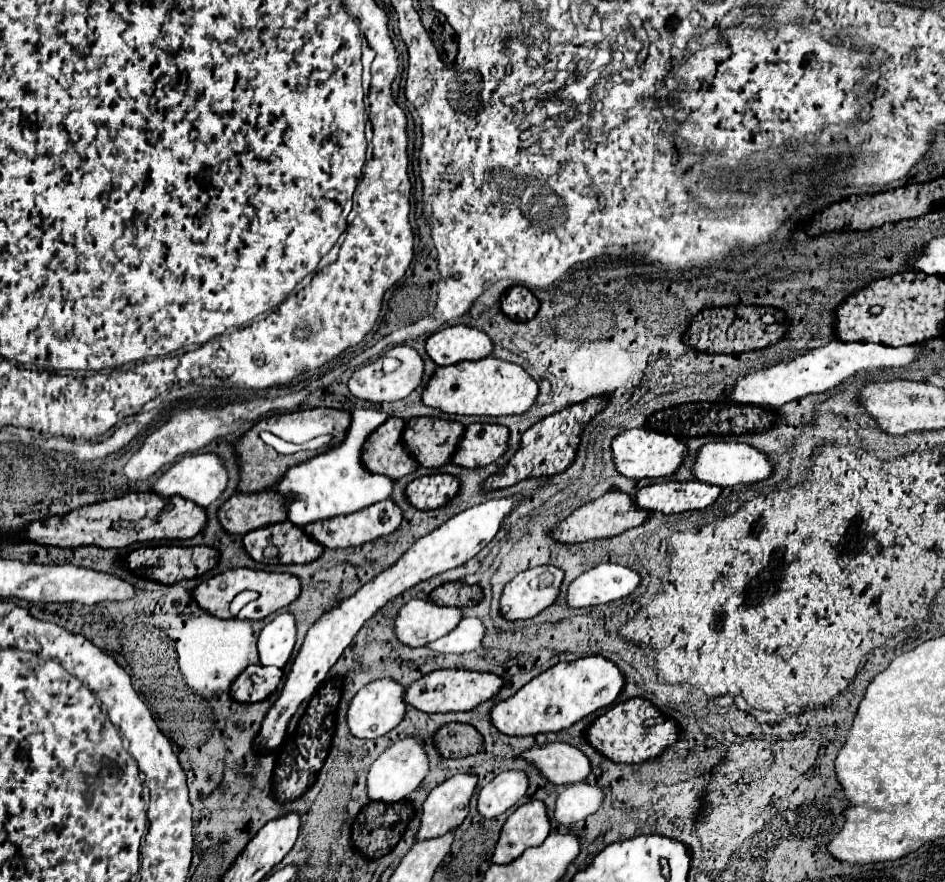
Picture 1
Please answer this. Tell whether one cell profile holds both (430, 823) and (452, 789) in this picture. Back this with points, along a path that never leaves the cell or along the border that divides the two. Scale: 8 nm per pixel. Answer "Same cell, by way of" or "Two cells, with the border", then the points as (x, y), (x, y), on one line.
Same cell, by way of (439, 806)

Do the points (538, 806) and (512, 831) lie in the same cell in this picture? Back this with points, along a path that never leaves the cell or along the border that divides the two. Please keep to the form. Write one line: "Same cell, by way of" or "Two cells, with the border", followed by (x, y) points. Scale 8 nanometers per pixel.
Same cell, by way of (520, 817)

